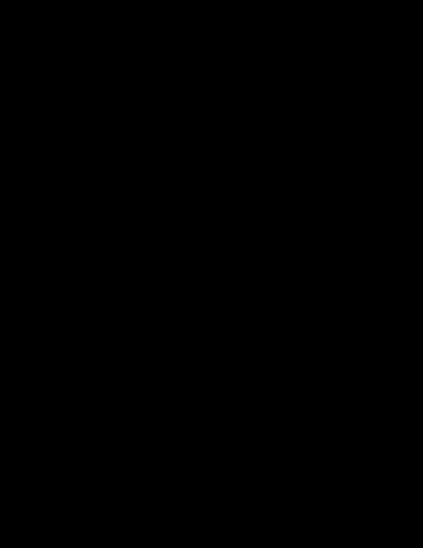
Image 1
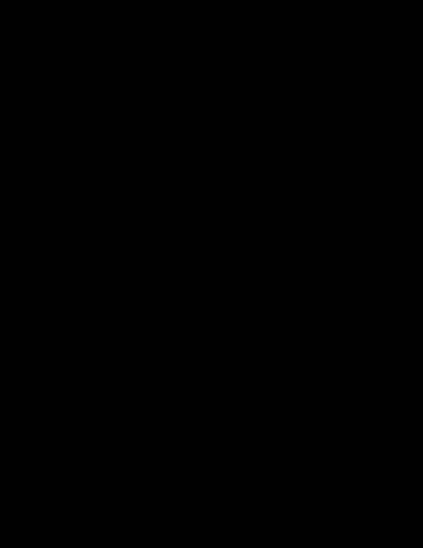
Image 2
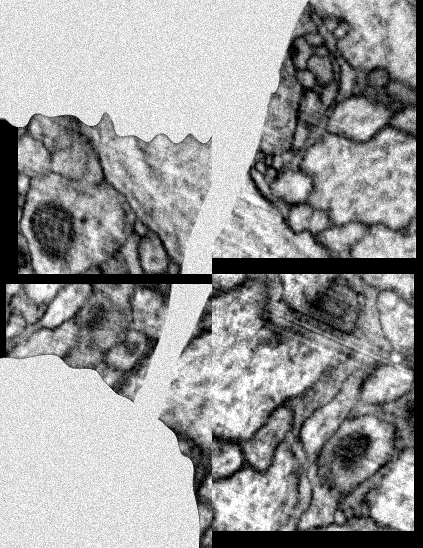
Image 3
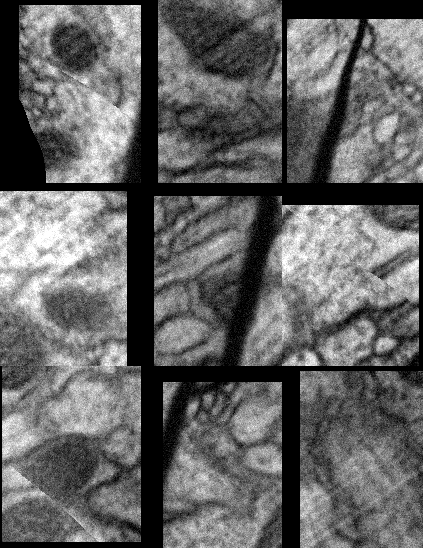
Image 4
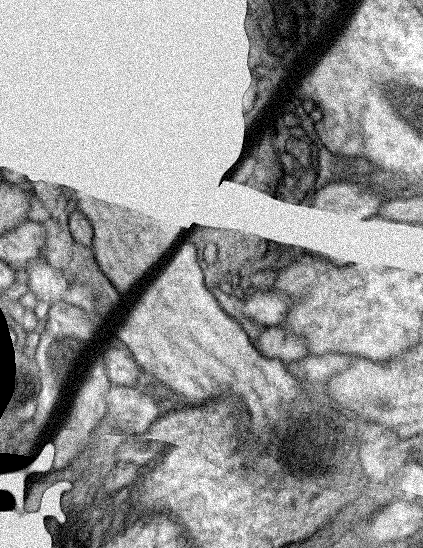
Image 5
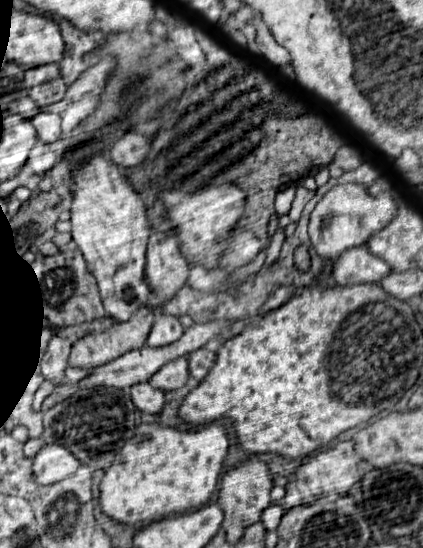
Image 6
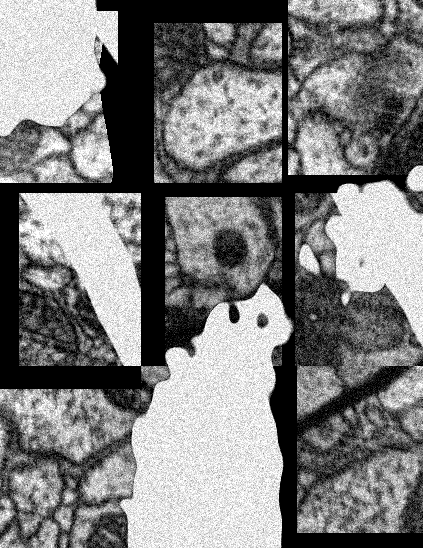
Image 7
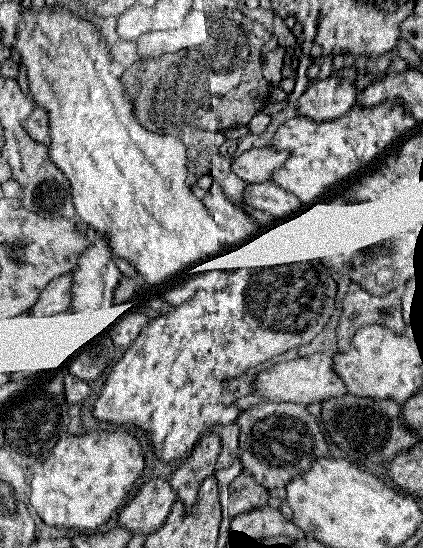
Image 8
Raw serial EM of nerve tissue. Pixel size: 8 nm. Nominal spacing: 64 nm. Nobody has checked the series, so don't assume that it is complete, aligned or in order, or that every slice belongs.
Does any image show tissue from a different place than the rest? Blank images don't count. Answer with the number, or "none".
none

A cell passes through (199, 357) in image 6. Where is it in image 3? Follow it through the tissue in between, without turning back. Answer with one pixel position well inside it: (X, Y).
(150, 314)

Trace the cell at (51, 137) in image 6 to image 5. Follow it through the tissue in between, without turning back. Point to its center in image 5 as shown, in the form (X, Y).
(59, 249)

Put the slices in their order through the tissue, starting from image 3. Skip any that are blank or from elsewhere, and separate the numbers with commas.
3, 5, 8, 4, 7, 6

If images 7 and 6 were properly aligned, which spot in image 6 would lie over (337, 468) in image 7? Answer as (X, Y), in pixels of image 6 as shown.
(249, 326)

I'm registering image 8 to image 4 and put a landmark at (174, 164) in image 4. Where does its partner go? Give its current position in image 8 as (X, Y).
(333, 110)

